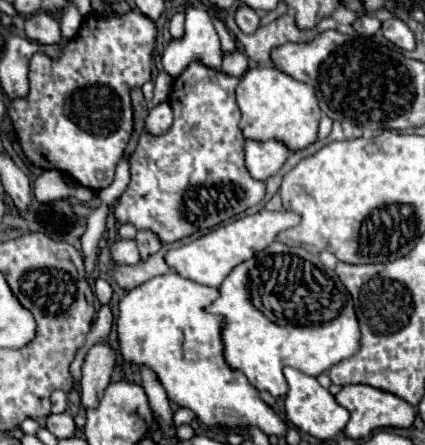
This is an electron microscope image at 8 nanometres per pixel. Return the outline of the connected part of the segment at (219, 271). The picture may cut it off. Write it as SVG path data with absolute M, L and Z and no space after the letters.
M261 210L257 214L249 214L249 216L237 218L231 224L219 226L217 230L213 230L213 232L197 238L191 244L185 244L185 246L179 246L179 248L171 248L167 252L165 260L183 278L189 278L189 280L205 284L205 286L219 288L221 282L225 280L225 276L237 264L249 260L255 252L265 250L269 244L273 244L277 240L279 232L291 228L291 226L297 226L299 222L301 222L301 216L295 214L295 212L289 212L289 210L281 210L281 212Z

